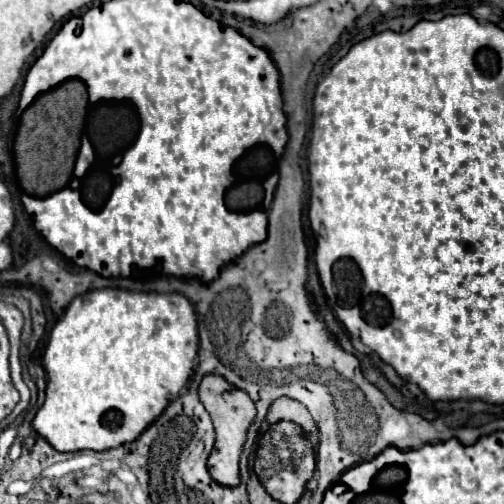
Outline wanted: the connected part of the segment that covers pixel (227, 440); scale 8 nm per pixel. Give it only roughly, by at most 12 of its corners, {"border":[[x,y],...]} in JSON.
{"border":[[206,375],[198,395],[216,443],[210,477],[240,483],[238,461],[256,407],[222,375]]}

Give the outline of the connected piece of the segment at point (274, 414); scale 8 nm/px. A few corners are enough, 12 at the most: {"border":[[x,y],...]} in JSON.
{"border":[[276,399],[268,409],[264,427],[290,419],[306,431],[314,449],[318,429],[312,415],[300,401]]}

